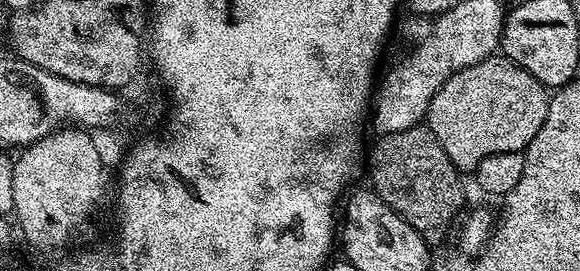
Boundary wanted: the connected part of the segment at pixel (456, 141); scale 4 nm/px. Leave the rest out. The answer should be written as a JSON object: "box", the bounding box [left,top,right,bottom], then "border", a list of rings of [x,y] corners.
{"box":[425,53,550,173],"border":[[[495,53],[490,58],[480,61],[476,65],[468,65],[468,69],[460,69],[432,97],[432,105],[428,109],[425,122],[432,133],[436,133],[436,141],[444,145],[444,153],[457,167],[459,172],[472,173],[484,161],[484,157],[492,157],[492,153],[525,152],[527,145],[540,133],[540,125],[544,125],[550,95],[548,88],[532,73],[528,73],[511,59]]]}

